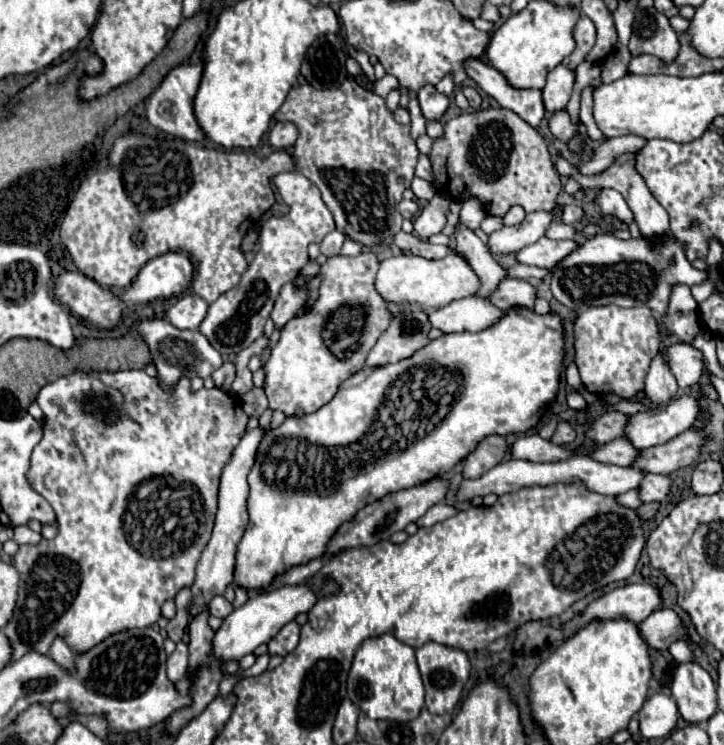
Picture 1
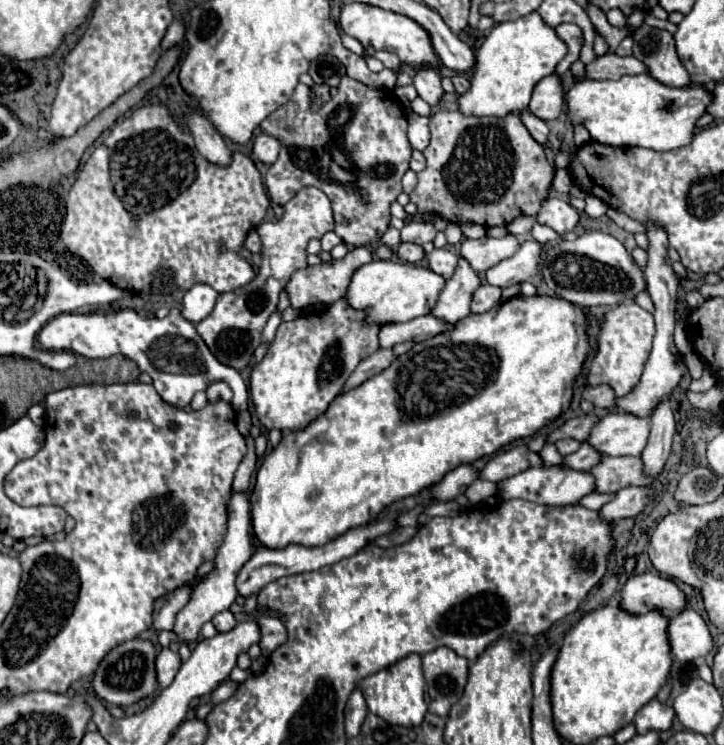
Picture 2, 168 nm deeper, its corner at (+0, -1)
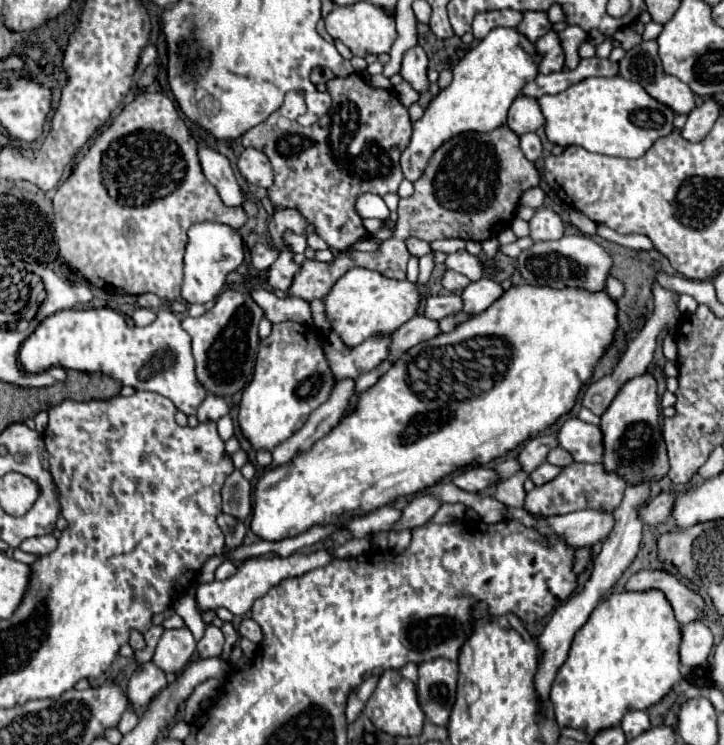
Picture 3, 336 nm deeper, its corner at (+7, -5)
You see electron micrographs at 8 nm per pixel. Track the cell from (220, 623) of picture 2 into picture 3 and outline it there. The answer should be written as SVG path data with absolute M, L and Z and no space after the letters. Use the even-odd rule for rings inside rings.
M206 625L206 633L202 641L198 641L198 655L200 657L218 657L222 653L224 633L216 625Z

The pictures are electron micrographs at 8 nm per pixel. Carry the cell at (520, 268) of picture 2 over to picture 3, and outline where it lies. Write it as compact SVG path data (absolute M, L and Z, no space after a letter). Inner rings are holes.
M482 277L480 281L470 283L464 291L462 291L462 299L464 299L464 311L466 313L482 313L486 311L494 301L498 301L498 297L502 297L504 289L500 285L498 279L492 277Z

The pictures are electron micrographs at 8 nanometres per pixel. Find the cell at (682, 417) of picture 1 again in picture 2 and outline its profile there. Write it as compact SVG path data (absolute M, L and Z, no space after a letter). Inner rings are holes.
M613 411L593 425L587 443L601 455L619 457L639 455L641 449L645 449L647 439L649 439L647 419Z

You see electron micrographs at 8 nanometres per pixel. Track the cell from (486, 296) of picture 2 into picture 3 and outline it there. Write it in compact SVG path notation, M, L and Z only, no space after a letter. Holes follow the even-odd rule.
M448 293L448 295L434 295L426 299L426 309L424 315L430 319L442 319L450 313L462 311L462 297L458 293Z

